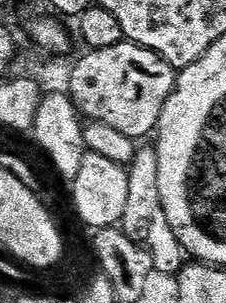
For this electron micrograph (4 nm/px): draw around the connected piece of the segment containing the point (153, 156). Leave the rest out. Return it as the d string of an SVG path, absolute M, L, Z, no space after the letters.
M138 146L127 170L127 209L123 209L119 226L127 233L127 237L131 237L131 241L151 253L153 270L158 276L176 277L180 275L182 267L186 266L187 252L181 246L179 237L175 237L175 229L171 229L171 221L167 221L167 213L163 209L163 197L159 197L159 157L156 146Z

